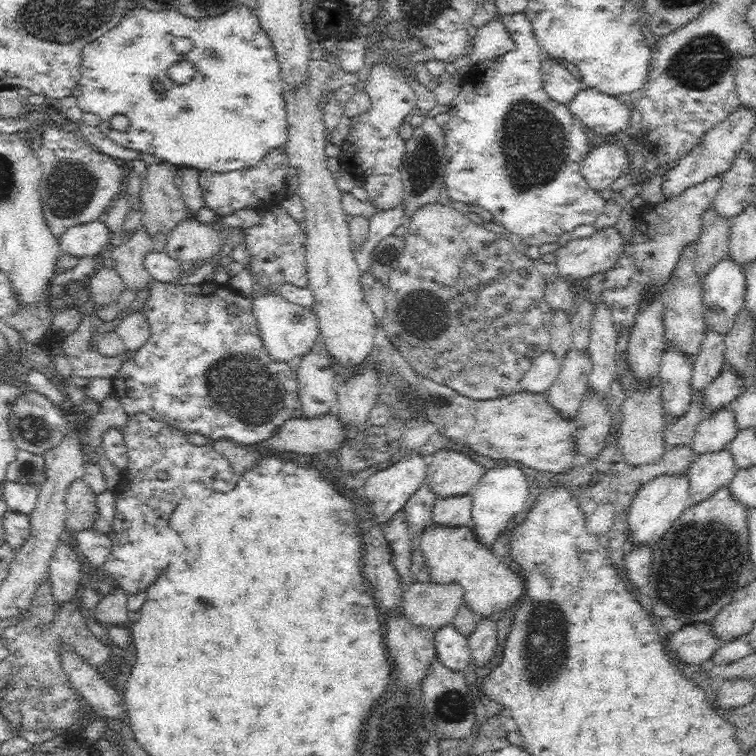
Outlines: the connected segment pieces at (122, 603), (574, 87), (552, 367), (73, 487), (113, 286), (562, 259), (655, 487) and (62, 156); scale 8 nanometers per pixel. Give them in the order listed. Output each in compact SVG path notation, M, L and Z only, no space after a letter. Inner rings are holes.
M117 584L112 587L112 593L100 597L89 615L104 627L107 624L122 625L128 620L127 600L127 592L124 592L124 589Z
M544 53L542 59L543 85L548 95L558 102L568 104L580 90L582 81L568 71L568 68L564 66L564 59L552 53Z
M552 349L540 351L540 354L533 358L532 366L521 378L522 390L546 392L557 379L560 369L561 359Z
M83 477L74 478L66 487L63 496L67 528L79 529L93 521L95 495Z
M99 263L95 271L87 278L86 284L91 298L101 307L114 301L124 290L124 279L116 268Z
M606 226L583 238L573 237L557 250L554 272L570 280L604 272L618 263L627 246L622 232L614 226Z
M663 470L660 474L641 482L634 491L629 514L627 516L629 532L634 540L652 544L661 537L682 511L691 503L691 482L687 474L682 471L668 472Z
M43 128L42 145L36 155L43 168L39 194L42 215L57 240L72 226L97 220L120 193L120 167L110 154L98 150L78 133L58 128Z

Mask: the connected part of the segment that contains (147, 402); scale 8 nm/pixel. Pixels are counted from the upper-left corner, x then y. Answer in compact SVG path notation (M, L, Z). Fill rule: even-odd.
M155 281L142 310L149 318L150 338L136 350L125 349L122 370L118 374L118 377L126 378L128 390L124 398L134 402L134 412L168 419L182 429L204 434L211 440L228 435L239 444L258 444L270 441L274 432L294 416L296 408L301 407L297 371L288 361L280 360L268 351L250 297L212 281L182 286Z

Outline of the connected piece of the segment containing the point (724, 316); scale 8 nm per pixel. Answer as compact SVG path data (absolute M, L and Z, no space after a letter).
M730 255L724 256L703 276L703 285L704 302L707 306L705 315L707 327L712 327L725 335L732 328L732 322L740 308L745 306L745 266Z

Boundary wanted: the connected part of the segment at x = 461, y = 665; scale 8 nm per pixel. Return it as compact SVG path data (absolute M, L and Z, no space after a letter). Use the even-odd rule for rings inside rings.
M454 622L435 629L435 648L443 664L452 670L462 671L473 662L468 635Z

